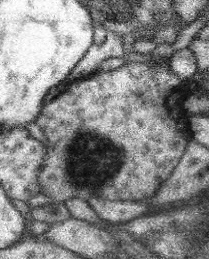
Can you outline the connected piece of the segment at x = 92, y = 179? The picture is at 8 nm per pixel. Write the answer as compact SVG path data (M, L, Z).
M153 60L150 62L124 62L122 66L117 69L95 71L88 77L81 78L74 81L68 81L63 92L59 92L59 95L41 106L41 112L35 118L35 123L41 127L45 139L47 139L47 145L45 148L45 158L43 158L43 164L39 168L40 192L44 193L46 197L50 198L51 203L63 203L67 199L74 198L83 199L89 201L89 199L103 198L112 201L133 201L141 202L147 201L149 198L153 198L155 193L160 189L163 182L167 181L168 177L172 174L172 171L178 166L181 156L185 153L187 144L193 140L191 130L189 129L187 114L182 108L182 102L184 98L191 93L192 90L188 86L187 79L181 79L178 77L171 66L169 66L169 60L163 60L161 64L155 64L153 66Z

